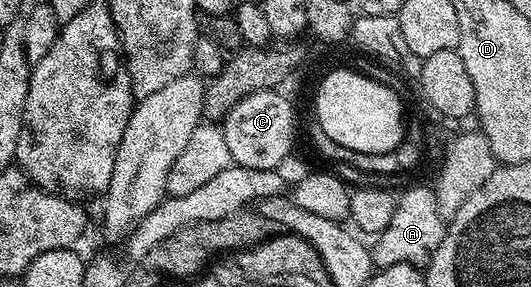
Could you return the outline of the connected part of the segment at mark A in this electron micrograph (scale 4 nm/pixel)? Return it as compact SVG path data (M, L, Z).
M428 186L409 187L405 192L400 192L397 195L397 208L395 214L391 216L391 222L387 229L383 229L380 235L376 236L374 243L377 244L372 244L374 268L380 269L400 263L428 264L435 249L439 249L443 241L446 226L447 221L439 213L437 199Z

